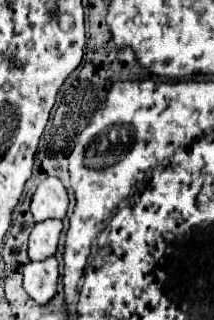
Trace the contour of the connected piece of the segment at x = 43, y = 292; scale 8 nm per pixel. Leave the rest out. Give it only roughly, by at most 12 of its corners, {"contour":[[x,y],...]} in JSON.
{"contour":[[55,258],[29,262],[23,288],[37,304],[55,296]]}

